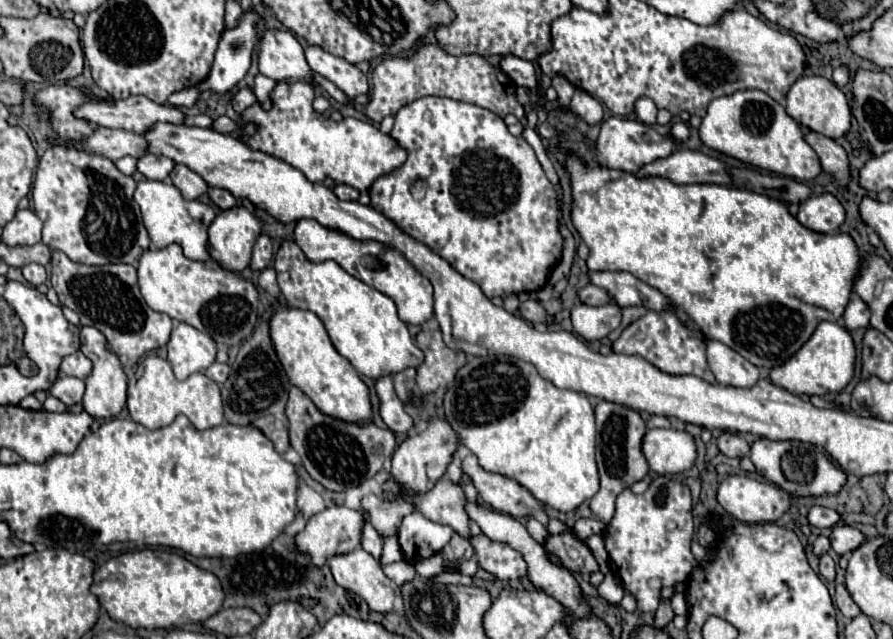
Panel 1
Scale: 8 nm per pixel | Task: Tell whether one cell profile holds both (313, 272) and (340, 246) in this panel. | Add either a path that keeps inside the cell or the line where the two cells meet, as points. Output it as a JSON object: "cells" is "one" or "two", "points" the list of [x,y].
{"cells":"two","points":[[292,238],[311,263],[335,261],[349,275],[353,275],[353,277],[360,279],[363,283],[367,283],[367,285],[375,289]]}

